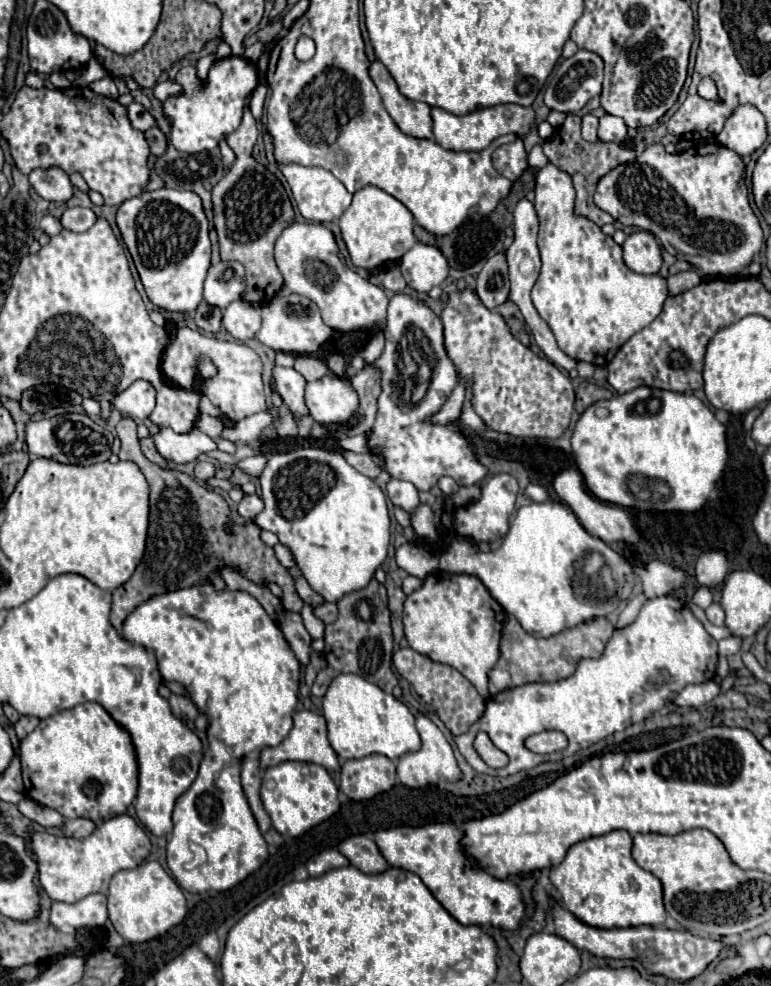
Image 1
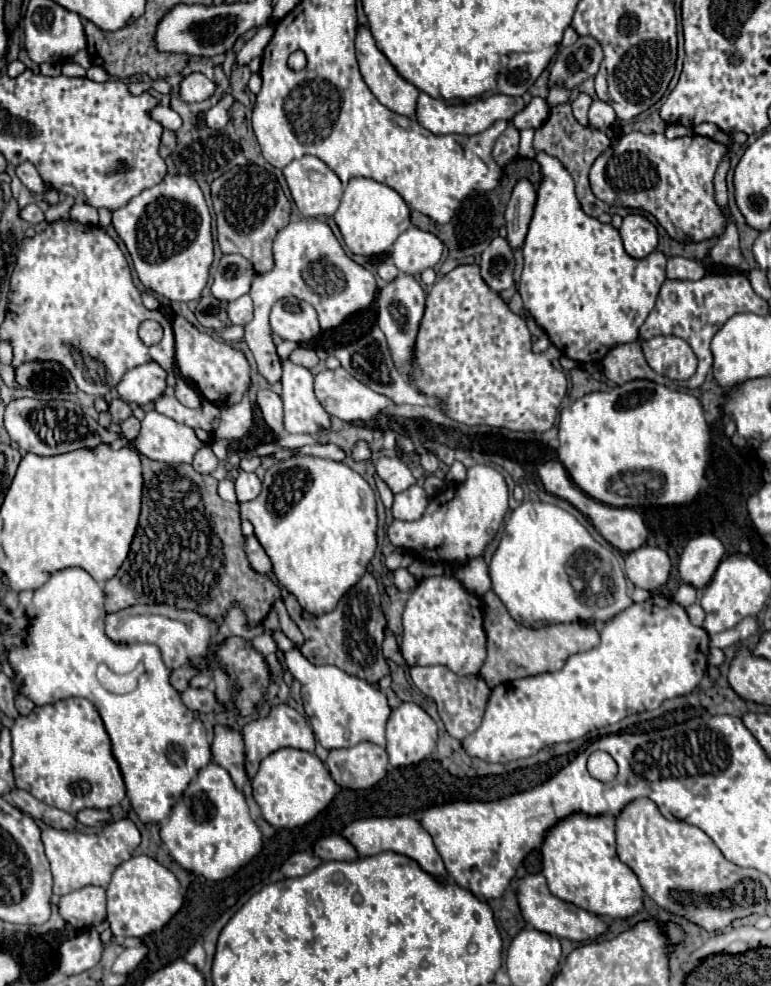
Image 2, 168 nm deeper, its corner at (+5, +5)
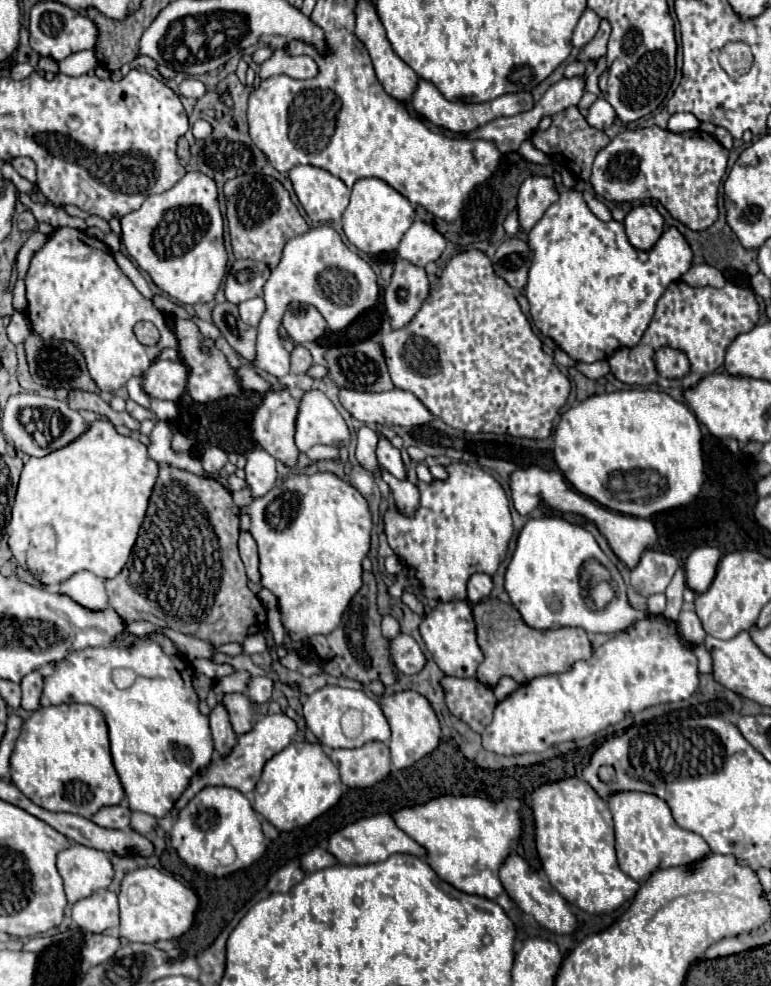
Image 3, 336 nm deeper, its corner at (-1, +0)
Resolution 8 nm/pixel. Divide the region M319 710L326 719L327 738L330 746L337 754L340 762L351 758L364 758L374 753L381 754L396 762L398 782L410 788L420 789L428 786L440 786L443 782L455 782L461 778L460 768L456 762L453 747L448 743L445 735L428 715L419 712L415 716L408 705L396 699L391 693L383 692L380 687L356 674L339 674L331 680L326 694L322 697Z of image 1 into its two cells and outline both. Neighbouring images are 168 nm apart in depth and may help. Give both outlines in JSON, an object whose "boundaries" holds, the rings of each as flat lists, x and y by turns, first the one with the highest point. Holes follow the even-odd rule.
{"boundaries":[[[346,673,334,677,321,704,319,711,326,719,328,742,340,762,364,758,374,753,397,762,406,752,415,752,420,748,421,740,415,716,408,705,356,674]],[[419,712,415,715,415,724,419,732,421,745,415,752,406,752,396,762,396,775,398,782,410,788,420,789,428,786,440,786,443,782,455,782,461,778,460,768,456,762,453,747,448,743,445,735,428,715]]]}

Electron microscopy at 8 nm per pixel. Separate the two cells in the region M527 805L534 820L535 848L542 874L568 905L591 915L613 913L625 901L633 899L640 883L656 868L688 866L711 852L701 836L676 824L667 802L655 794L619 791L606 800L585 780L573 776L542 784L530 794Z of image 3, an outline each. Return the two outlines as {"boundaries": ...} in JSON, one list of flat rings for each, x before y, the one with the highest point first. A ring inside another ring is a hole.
{"boundaries":[[[577,776,548,782,533,790,527,805,534,820,535,848,542,874,568,905,601,916,633,899,640,883,619,868,609,805,590,784]],[[619,791,608,796,607,804,614,822,617,863,637,883,645,882,656,868,688,866,711,852,701,836,676,824,667,802,655,794]]]}

